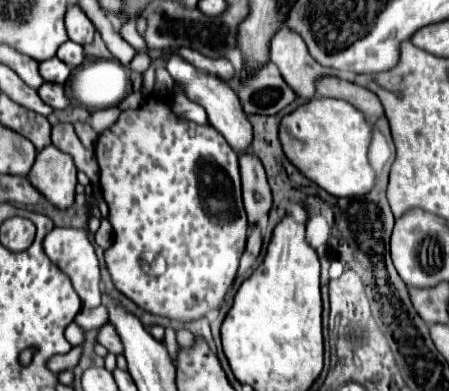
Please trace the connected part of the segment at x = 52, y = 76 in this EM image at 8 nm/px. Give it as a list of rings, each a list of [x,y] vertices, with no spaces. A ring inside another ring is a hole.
[[[52,58],[52,60],[44,60],[40,62],[40,74],[46,82],[56,82],[56,84],[64,84],[68,78],[70,78],[70,68],[58,60],[58,58]]]

